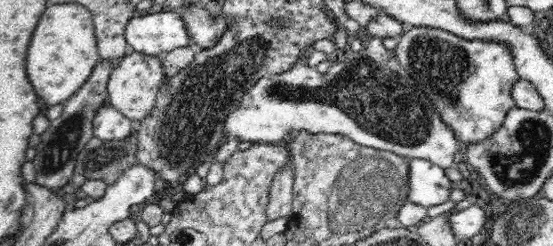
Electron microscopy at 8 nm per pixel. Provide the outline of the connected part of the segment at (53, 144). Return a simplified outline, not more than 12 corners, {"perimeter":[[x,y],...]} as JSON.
{"perimeter":[[100,60],[40,134],[33,183],[56,191],[71,182],[77,155],[109,104],[119,61]]}

